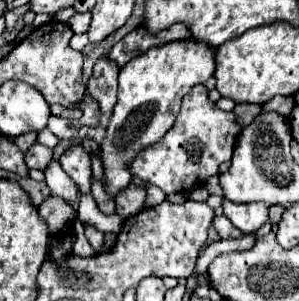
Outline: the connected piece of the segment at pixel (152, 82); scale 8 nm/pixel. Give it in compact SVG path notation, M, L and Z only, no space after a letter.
M196 39L184 41L170 41L160 47L152 47L146 53L130 59L120 69L120 85L118 85L118 103L114 107L106 137L100 145L102 165L106 175L106 193L116 197L122 189L130 185L130 171L128 161L140 153L142 149L150 147L164 133L172 127L182 97L198 83L206 83L216 71L214 49Z

